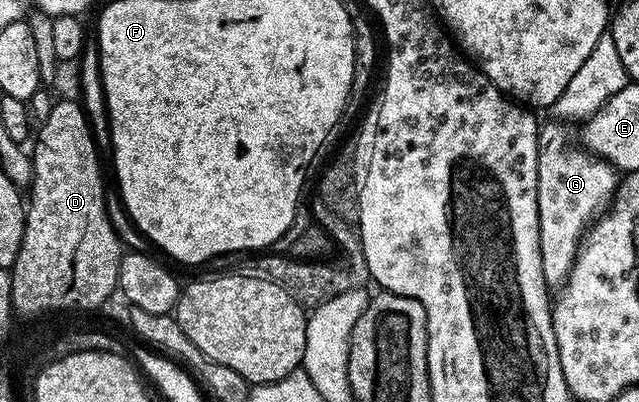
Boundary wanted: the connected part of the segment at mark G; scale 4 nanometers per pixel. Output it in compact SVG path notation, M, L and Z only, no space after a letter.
M553 123L540 130L537 156L537 207L539 209L539 251L545 283L564 285L578 248L589 228L609 207L617 192L618 170L608 161L595 157L580 144L569 142L564 124Z

